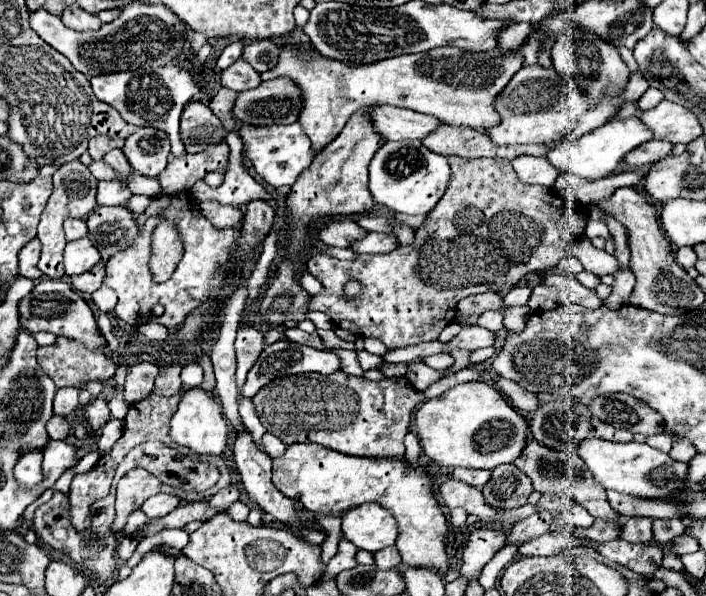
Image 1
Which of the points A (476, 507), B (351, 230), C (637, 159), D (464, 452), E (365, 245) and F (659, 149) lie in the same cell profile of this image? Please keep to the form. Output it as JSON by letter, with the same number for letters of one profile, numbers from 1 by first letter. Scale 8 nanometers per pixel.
{"A":1,"B":2,"C":3,"D":4,"E":5,"F":3}

